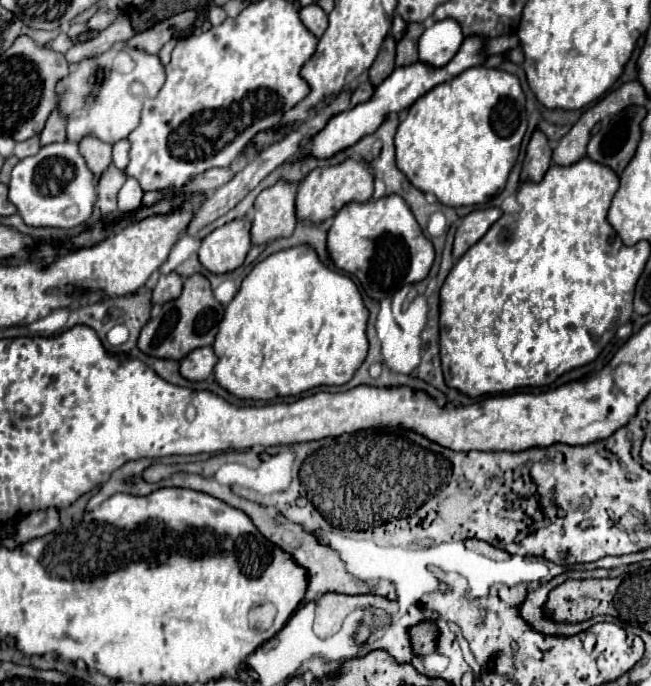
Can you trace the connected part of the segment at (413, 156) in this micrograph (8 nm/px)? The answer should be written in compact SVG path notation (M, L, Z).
M470 67L452 83L440 83L420 97L396 133L396 165L408 181L434 193L446 207L482 205L504 191L526 133L526 97L516 75Z

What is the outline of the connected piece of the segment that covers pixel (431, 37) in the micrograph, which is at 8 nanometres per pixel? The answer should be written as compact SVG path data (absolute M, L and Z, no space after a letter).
M454 19L436 21L422 33L418 41L420 63L428 67L444 67L452 57L460 51L464 43L464 35L460 25Z

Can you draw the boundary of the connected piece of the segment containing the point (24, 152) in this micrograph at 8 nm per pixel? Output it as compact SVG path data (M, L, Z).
M32 137L32 139L28 139L28 141L16 143L12 153L14 153L14 157L18 157L18 159L24 159L24 157L30 157L30 155L34 155L34 153L38 153L38 151L40 151L38 137Z

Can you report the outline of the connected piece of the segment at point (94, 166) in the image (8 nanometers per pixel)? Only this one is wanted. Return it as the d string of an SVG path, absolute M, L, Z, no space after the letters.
M84 137L80 141L80 153L86 159L86 165L92 171L96 181L112 163L112 145L106 145L104 141L98 141L96 137Z

